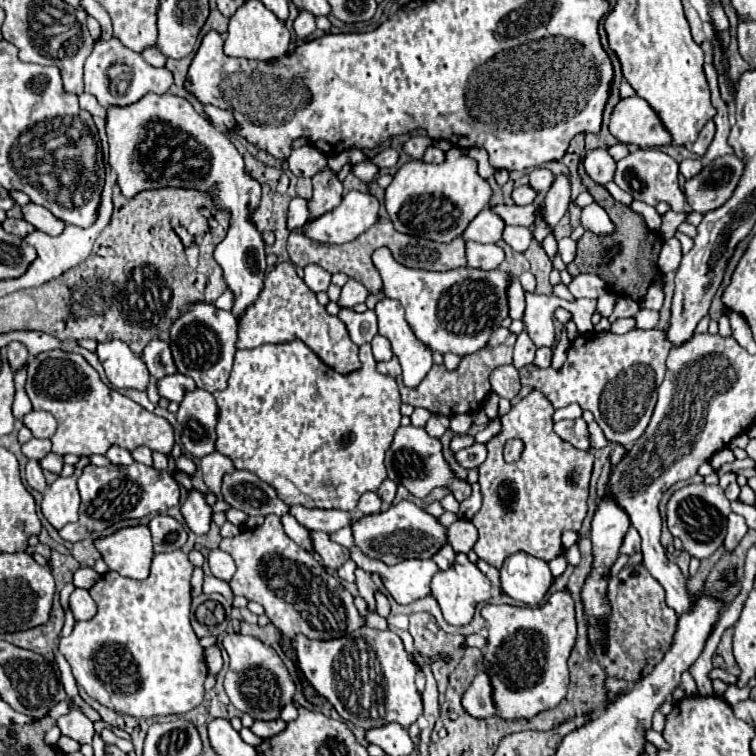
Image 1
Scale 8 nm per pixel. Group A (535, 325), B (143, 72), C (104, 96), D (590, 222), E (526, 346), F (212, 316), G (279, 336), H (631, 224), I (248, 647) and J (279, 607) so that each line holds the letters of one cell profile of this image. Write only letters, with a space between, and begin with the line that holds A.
A
B C
D
E
F
G
H
I
J

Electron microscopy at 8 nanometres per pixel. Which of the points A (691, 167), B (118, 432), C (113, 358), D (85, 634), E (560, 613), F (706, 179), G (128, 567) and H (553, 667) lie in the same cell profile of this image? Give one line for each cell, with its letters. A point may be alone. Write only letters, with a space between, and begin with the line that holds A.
A
B
C
D
E H
F
G

